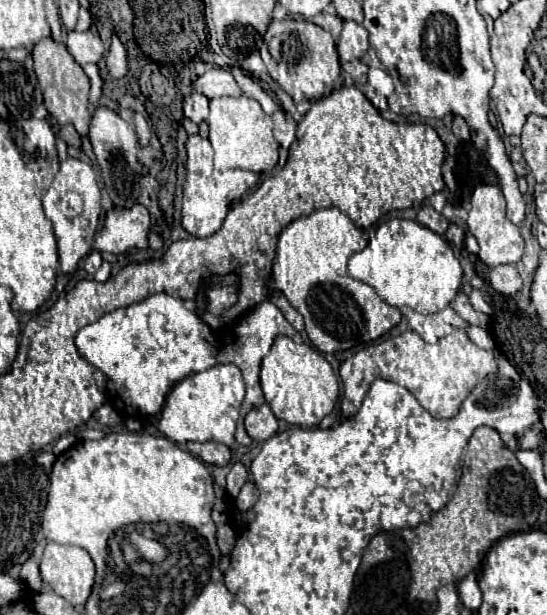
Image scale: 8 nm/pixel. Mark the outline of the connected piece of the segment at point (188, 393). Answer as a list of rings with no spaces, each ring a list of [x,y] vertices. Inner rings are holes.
[[[232,363],[214,365],[206,371],[192,373],[174,385],[160,413],[158,429],[176,443],[216,441],[226,447],[232,447],[242,399],[244,399],[244,379],[240,369]]]

